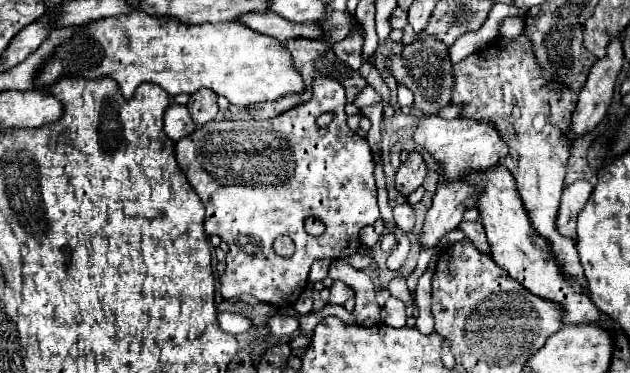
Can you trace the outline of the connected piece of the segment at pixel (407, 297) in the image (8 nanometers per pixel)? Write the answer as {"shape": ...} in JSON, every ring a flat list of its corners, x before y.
{"shape":[[394,277,394,279,390,279,388,291,390,291,392,297,398,297,398,299,402,299,402,301,406,303,406,314,407,316,412,316,414,299,412,299,412,293,410,293,410,289,408,289,408,285,406,285,406,279,404,279,404,277]]}

